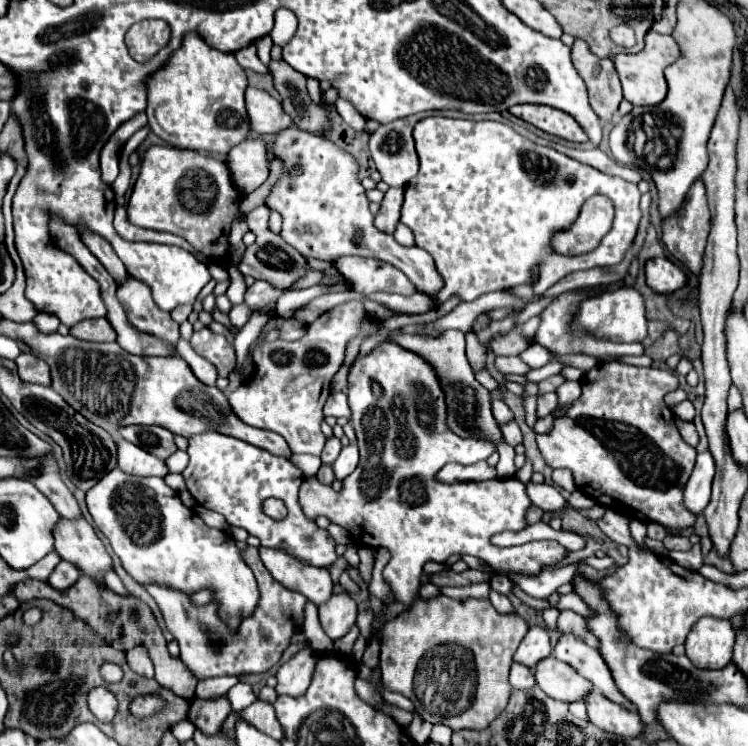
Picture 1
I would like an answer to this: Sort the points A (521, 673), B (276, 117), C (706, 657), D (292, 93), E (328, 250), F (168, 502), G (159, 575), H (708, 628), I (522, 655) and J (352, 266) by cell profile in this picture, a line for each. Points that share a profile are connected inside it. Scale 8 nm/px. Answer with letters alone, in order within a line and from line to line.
A
B
C H
D
E
F G
I
J

